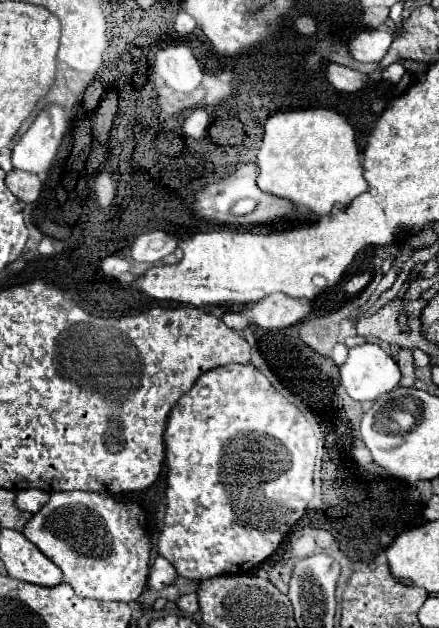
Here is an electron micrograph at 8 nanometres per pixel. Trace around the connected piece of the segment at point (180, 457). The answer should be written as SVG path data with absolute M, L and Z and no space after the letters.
M224 364L220 368L212 368L206 374L202 374L196 384L180 396L176 406L172 408L168 416L168 424L164 430L164 446L166 446L166 518L164 518L164 530L156 540L156 552L164 556L182 578L190 580L206 580L218 574L232 574L232 572L250 572L256 566L260 566L264 560L268 560L278 546L282 544L284 536L290 532L290 528L304 516L308 502L314 496L312 486L312 474L314 474L314 460L316 460L316 436L310 428L304 414L288 402L274 386L272 382L254 366L254 364Z

